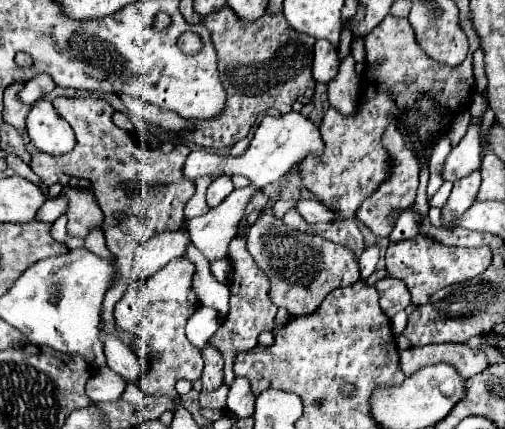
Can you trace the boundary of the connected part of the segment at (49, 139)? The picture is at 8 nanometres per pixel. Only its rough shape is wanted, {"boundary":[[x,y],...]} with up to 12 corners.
{"boundary":[[36,101],[26,119],[38,151],[74,149],[72,127],[50,101]]}

